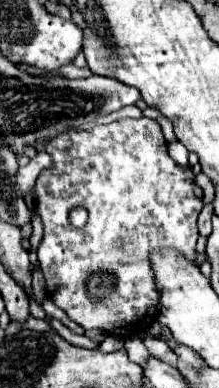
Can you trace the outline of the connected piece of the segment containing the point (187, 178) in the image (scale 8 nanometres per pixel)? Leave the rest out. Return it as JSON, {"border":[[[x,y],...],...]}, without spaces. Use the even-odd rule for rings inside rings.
{"border":[[[146,117],[118,119],[118,121],[112,121],[108,125],[96,125],[94,129],[88,129],[88,131],[64,131],[64,133],[60,133],[60,137],[54,137],[46,143],[46,153],[54,159],[54,169],[42,171],[36,179],[36,187],[34,187],[36,207],[34,207],[34,211],[40,215],[42,225],[44,225],[44,237],[42,237],[42,243],[38,247],[38,263],[40,263],[40,269],[42,269],[44,279],[46,279],[48,297],[54,301],[56,307],[60,307],[72,321],[76,321],[84,329],[106,331],[106,333],[122,337],[122,339],[142,335],[156,321],[156,307],[160,301],[160,291],[156,289],[156,277],[152,271],[150,255],[154,251],[160,251],[160,249],[176,249],[180,255],[184,255],[184,259],[188,259],[190,263],[196,263],[196,255],[198,255],[196,253],[196,241],[200,237],[198,227],[196,227],[196,219],[198,219],[198,213],[202,209],[202,201],[196,199],[192,193],[192,179],[194,179],[192,169],[182,169],[170,159],[168,145],[166,145],[166,139],[162,135],[160,125],[154,119],[146,119]],[[78,205],[88,209],[88,223],[82,229],[70,225],[70,221],[68,221],[68,211],[72,207],[78,207]]]}

